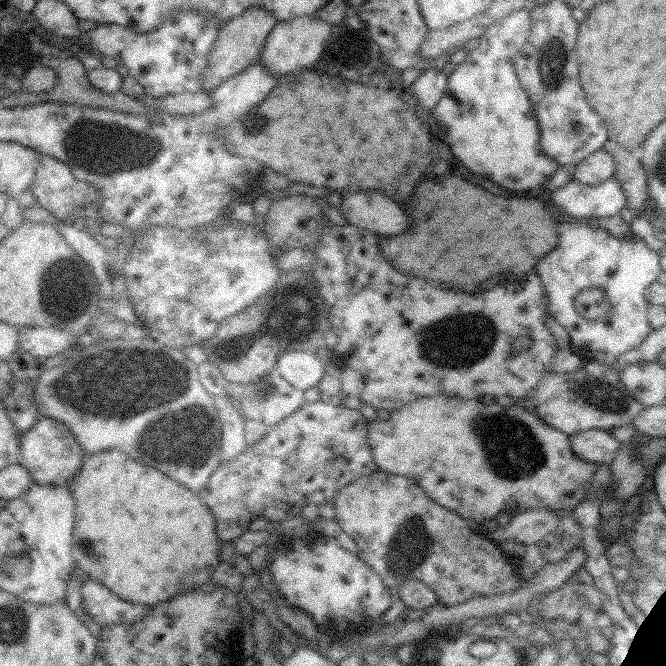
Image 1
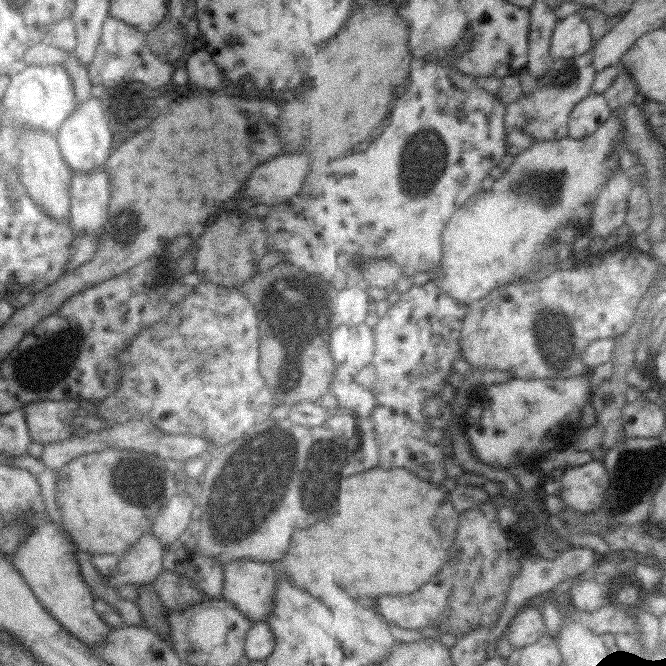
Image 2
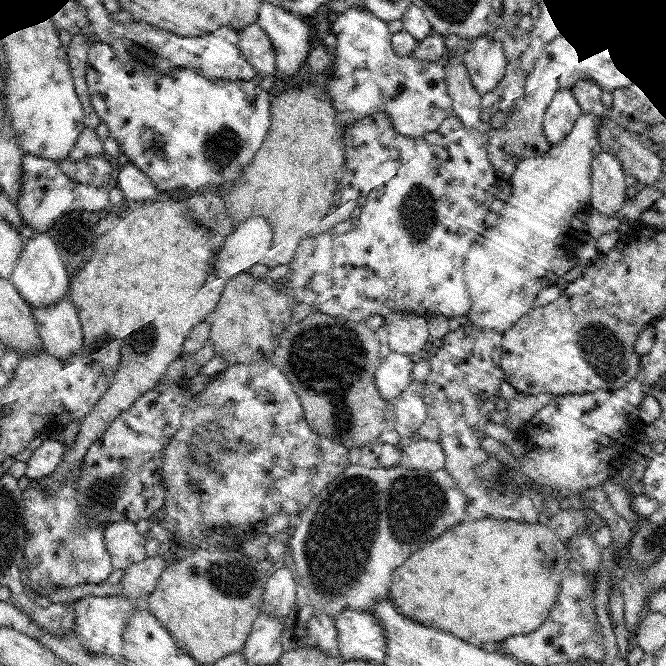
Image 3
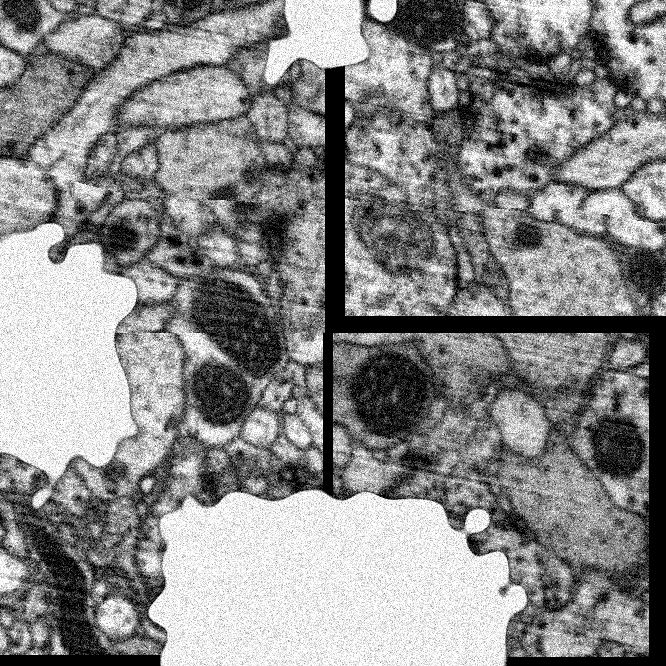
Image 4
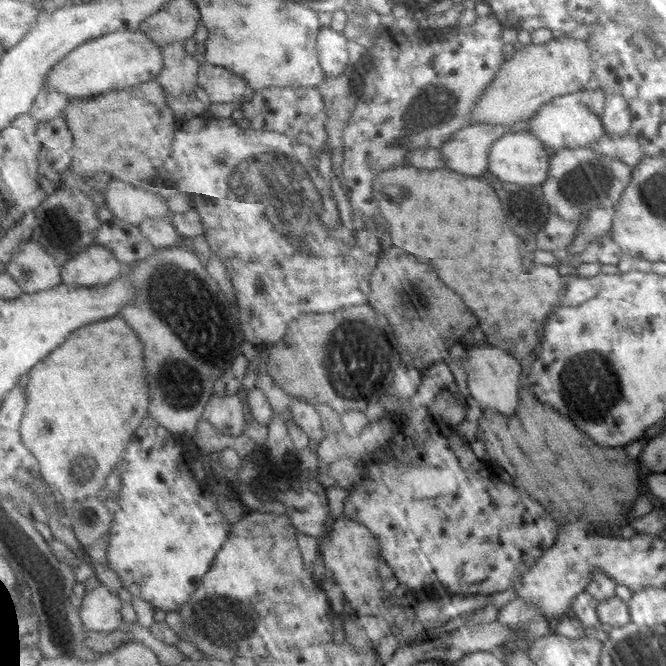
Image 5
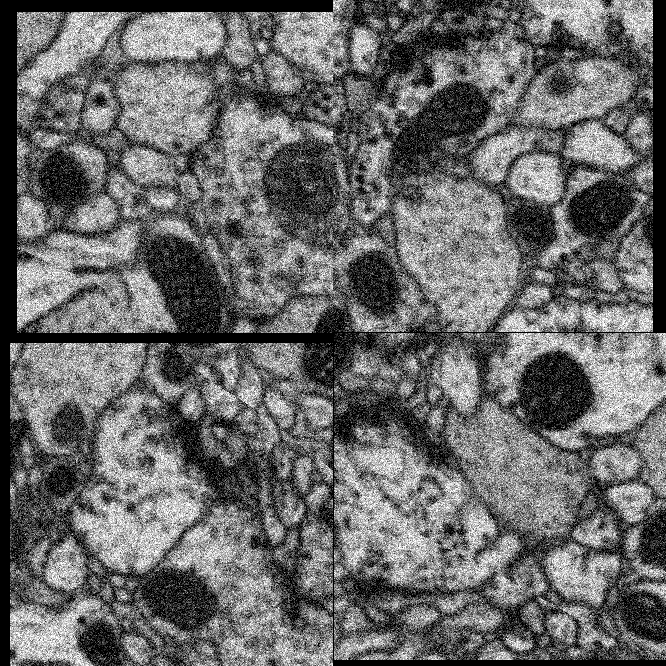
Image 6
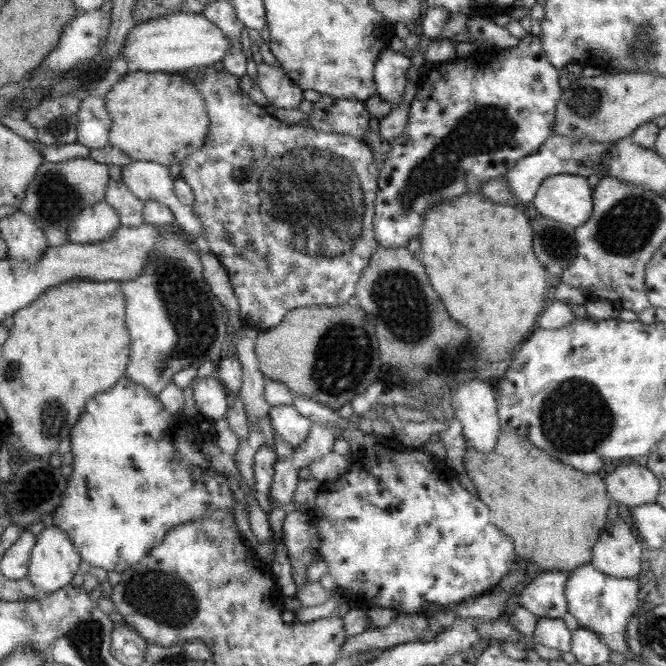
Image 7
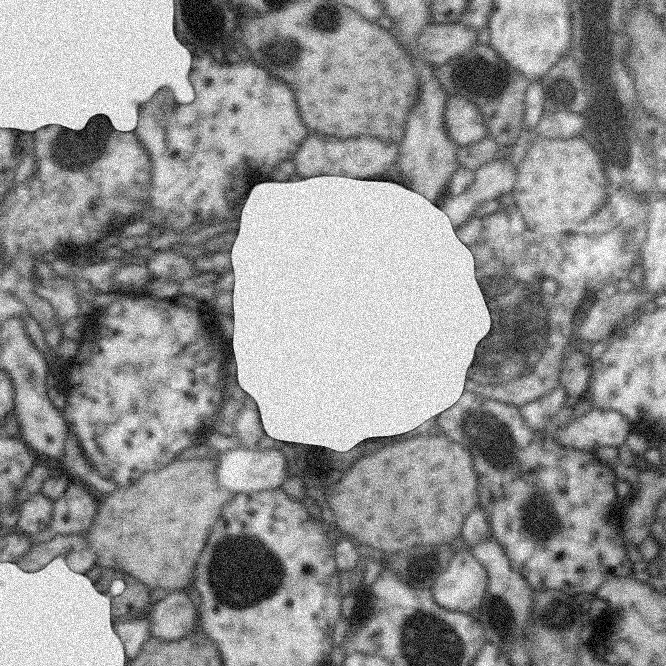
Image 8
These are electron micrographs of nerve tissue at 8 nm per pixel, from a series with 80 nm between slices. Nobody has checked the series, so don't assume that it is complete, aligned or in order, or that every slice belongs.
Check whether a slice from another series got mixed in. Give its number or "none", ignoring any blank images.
none

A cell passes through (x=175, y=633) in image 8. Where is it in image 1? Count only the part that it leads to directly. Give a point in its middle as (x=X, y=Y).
(x=595, y=170)

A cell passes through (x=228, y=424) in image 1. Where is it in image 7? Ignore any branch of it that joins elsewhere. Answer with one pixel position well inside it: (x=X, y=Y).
(x=213, y=400)

